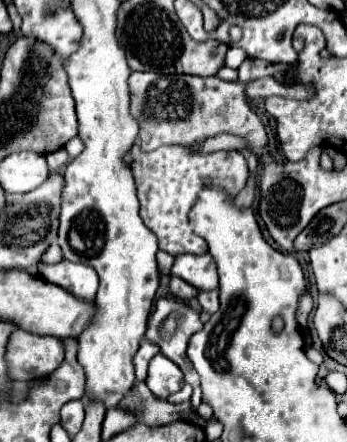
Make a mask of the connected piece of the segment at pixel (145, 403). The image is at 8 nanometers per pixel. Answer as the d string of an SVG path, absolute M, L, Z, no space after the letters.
M136 383L132 391L126 395L126 399L122 399L120 407L130 411L140 411L140 423L144 425L166 425L178 419L198 415L196 409L190 405L190 401L172 405L166 399L156 399L146 387L146 383Z

